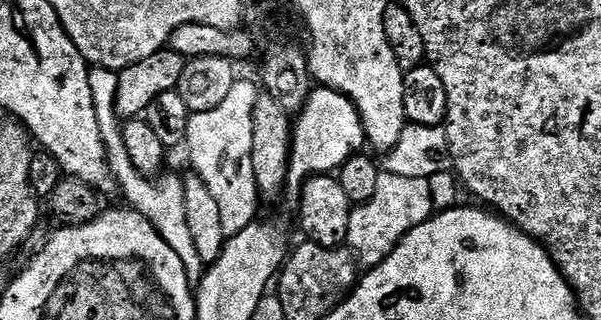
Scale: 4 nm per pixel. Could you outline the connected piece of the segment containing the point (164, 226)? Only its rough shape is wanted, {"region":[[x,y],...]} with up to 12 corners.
{"region":[[89,69],[111,172],[126,205],[177,252],[189,281],[205,267],[185,216],[183,178],[129,160],[116,71]]}

